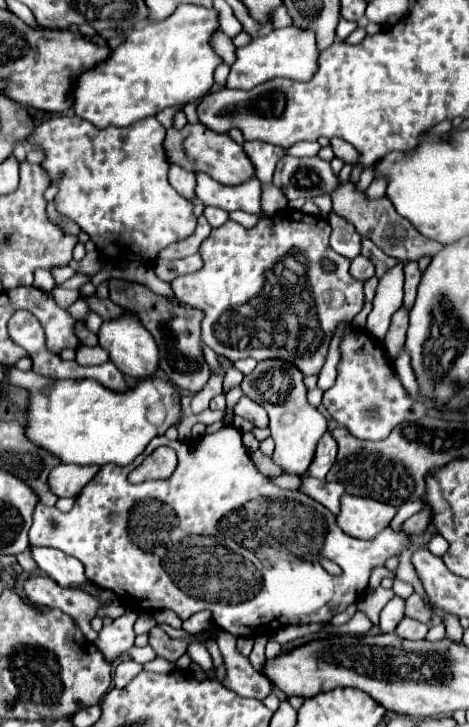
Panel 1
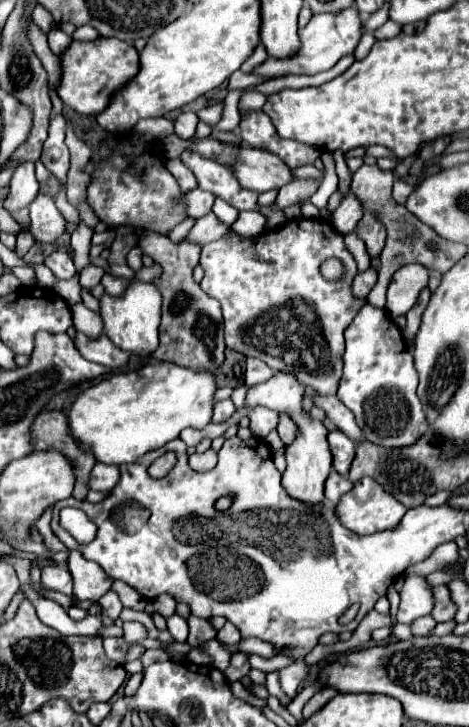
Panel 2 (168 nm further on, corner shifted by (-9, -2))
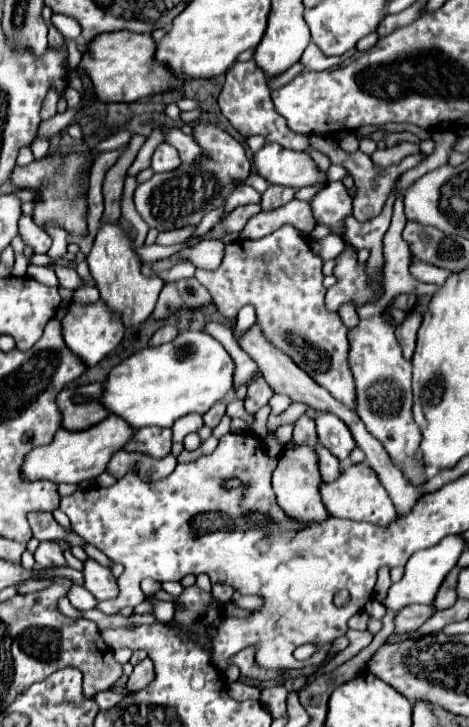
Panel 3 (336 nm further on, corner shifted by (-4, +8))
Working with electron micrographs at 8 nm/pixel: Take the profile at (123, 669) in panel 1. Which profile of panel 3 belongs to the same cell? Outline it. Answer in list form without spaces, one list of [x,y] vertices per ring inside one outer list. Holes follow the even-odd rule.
[[[146,658],[134,668],[132,676],[128,678],[126,688],[128,688],[128,692],[138,692],[140,688],[146,688],[152,680],[154,680],[154,664],[150,658]]]

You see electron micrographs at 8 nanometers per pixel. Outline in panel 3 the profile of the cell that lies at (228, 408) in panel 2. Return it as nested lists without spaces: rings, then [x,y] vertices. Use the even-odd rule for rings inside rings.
[[[220,400],[220,402],[216,402],[216,404],[204,414],[204,424],[206,424],[208,428],[216,428],[216,426],[220,424],[220,420],[222,420],[224,414],[226,414],[226,400]]]

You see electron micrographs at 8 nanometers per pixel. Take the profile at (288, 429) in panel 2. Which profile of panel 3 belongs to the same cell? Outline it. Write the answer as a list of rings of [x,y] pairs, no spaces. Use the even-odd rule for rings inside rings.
[[[300,416],[294,426],[294,440],[298,444],[308,444],[308,446],[318,446],[318,436],[316,436],[316,426],[310,416]]]

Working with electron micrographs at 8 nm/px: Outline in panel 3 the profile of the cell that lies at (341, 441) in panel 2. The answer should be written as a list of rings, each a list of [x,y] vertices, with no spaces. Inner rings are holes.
[[[326,412],[316,418],[316,432],[320,444],[324,444],[340,462],[348,460],[350,452],[354,450],[356,442],[348,430],[348,426],[334,414]]]

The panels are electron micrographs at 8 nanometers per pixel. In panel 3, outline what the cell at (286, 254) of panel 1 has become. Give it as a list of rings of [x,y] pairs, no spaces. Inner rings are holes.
[[[282,226],[274,234],[264,236],[260,240],[232,242],[226,246],[226,256],[218,270],[196,270],[196,280],[210,292],[212,302],[226,318],[232,320],[244,304],[254,304],[258,324],[262,324],[262,330],[268,340],[280,350],[284,350],[304,372],[310,374],[310,378],[314,378],[314,382],[326,388],[334,398],[338,398],[350,410],[356,410],[356,390],[352,370],[348,368],[348,330],[338,314],[332,314],[324,308],[326,288],[322,286],[322,278],[322,260],[312,252],[308,240],[302,238],[300,232],[292,226]]]

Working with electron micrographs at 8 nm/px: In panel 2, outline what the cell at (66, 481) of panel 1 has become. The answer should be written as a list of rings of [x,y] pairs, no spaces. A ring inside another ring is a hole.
[[[95,464],[91,470],[89,478],[89,490],[99,490],[99,492],[111,492],[113,486],[119,480],[119,468],[117,466],[107,466],[107,464]]]

